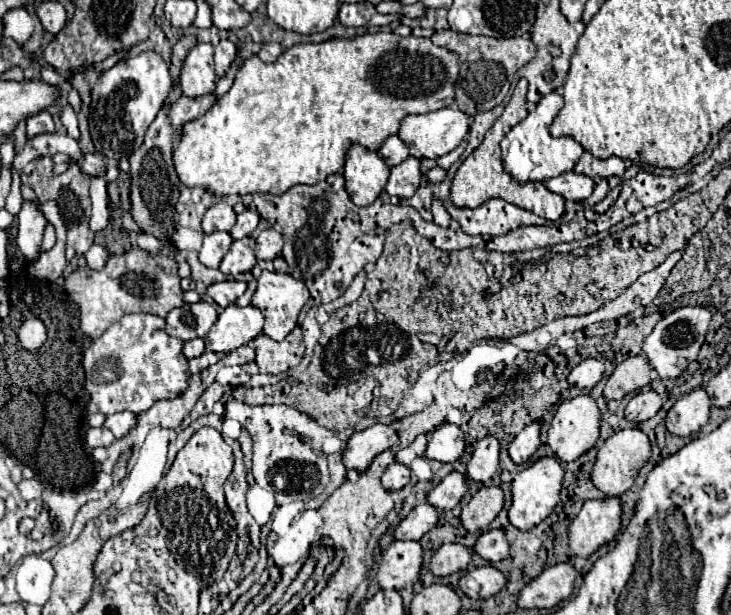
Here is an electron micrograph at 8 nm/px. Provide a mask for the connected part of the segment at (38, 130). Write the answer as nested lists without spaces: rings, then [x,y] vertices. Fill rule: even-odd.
[[[47,110],[27,118],[27,138],[33,138],[37,134],[49,134],[49,132],[55,132],[55,124]]]

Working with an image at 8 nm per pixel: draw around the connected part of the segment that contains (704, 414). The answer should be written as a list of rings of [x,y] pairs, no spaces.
[[[693,390],[691,394],[677,400],[667,412],[667,430],[675,436],[687,438],[695,434],[709,420],[711,402],[705,390]]]

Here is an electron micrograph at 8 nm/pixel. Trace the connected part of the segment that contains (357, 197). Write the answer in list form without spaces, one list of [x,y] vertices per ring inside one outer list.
[[[353,144],[347,152],[347,162],[343,168],[345,190],[349,192],[355,206],[373,204],[383,192],[391,168],[373,150],[361,144]]]

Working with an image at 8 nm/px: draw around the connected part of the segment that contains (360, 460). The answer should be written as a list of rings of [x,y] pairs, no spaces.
[[[373,424],[371,428],[363,432],[355,432],[349,438],[343,454],[343,464],[349,470],[365,472],[377,454],[381,454],[383,450],[389,450],[397,442],[399,442],[397,432],[391,426]]]

